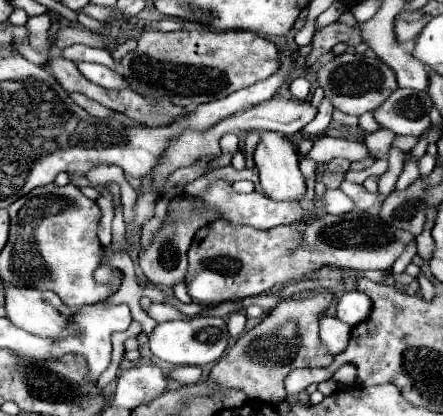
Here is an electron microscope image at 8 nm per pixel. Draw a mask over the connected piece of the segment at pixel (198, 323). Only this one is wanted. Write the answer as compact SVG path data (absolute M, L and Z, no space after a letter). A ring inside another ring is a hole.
M199 316L193 320L171 320L157 324L149 334L149 348L159 358L173 366L205 366L217 362L227 348L227 326L221 318Z

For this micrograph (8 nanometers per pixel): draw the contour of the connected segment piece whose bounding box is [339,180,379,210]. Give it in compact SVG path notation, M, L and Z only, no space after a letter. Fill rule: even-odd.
M343 180L339 188L355 202L355 206L357 206L359 210L369 210L369 208L373 208L373 206L379 204L379 196L367 192L361 184L353 184L353 182Z

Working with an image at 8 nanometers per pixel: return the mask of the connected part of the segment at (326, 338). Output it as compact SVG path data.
M325 316L321 318L321 334L319 334L325 350L335 356L343 352L349 344L351 338L351 326L333 318Z

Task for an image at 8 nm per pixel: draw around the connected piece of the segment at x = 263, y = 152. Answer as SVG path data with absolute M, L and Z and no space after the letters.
M261 132L261 142L255 148L253 162L259 168L259 180L261 180L263 194L269 200L273 200L273 202L299 202L305 196L307 186L305 186L305 178L299 170L299 158L295 154L295 148L281 134Z

